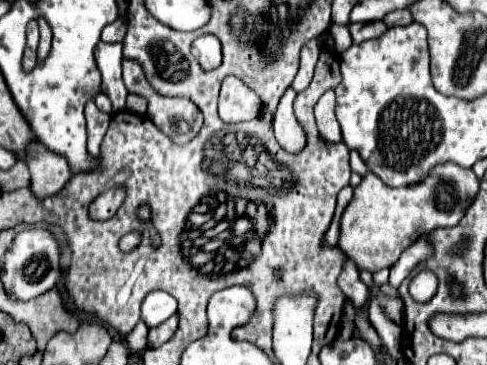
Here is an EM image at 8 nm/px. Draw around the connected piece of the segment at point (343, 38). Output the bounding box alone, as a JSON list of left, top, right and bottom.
[328,23,352,53]

